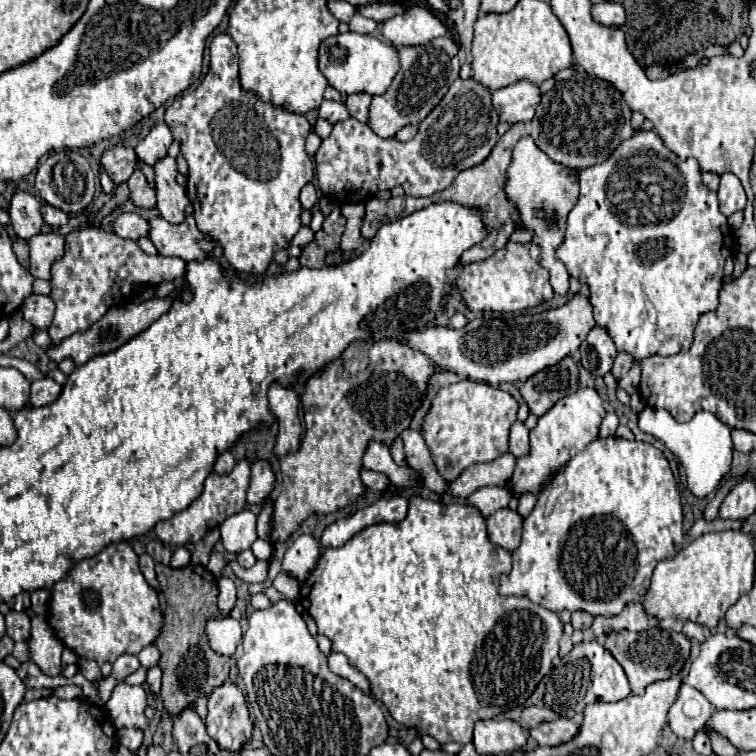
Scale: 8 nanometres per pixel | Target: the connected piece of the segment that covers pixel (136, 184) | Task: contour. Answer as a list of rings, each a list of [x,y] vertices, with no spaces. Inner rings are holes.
[[[135,168],[135,172],[129,176],[127,184],[129,184],[131,200],[135,202],[135,206],[139,206],[139,208],[153,208],[155,206],[155,192],[147,184],[147,178],[143,176],[143,172],[139,168]]]

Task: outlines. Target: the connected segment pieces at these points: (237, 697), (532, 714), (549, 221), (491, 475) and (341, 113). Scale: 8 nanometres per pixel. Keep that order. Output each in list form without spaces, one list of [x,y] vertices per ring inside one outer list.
[[[225,682],[209,696],[207,732],[219,744],[221,750],[237,752],[253,734],[253,720],[249,716],[243,692]]]
[[[529,706],[523,710],[521,718],[519,718],[519,724],[523,730],[531,730],[535,726],[539,726],[541,722],[551,722],[555,720],[555,712],[551,712],[551,708],[543,706],[543,708],[537,708],[537,706]]]
[[[527,136],[527,138],[521,138],[513,148],[513,158],[505,172],[503,190],[507,194],[507,200],[515,204],[519,212],[519,224],[533,234],[533,242],[541,248],[539,264],[545,270],[549,270],[551,286],[555,294],[567,296],[569,294],[569,272],[565,264],[561,264],[555,258],[555,250],[563,244],[567,214],[571,212],[579,196],[579,172],[553,162],[545,152],[537,148],[533,138]]]
[[[505,452],[491,462],[473,464],[467,470],[463,470],[457,480],[451,482],[449,494],[467,498],[469,494],[483,486],[505,486],[513,476],[515,462],[517,462],[515,456],[511,456],[511,452]]]
[[[323,100],[323,104],[319,106],[319,118],[325,118],[327,122],[335,124],[339,120],[347,120],[349,112],[345,108],[343,102],[331,102],[331,100]]]

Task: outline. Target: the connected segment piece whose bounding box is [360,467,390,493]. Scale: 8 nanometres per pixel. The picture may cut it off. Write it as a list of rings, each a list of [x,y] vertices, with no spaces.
[[[363,467],[360,470],[360,478],[365,486],[379,493],[382,492],[390,482],[385,474],[366,470]]]

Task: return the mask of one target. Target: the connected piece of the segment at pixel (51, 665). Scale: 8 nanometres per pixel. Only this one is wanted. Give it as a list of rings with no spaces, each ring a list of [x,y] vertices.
[[[43,616],[31,620],[31,640],[29,640],[31,660],[47,676],[61,674],[61,652],[63,644],[55,637],[53,630]]]

